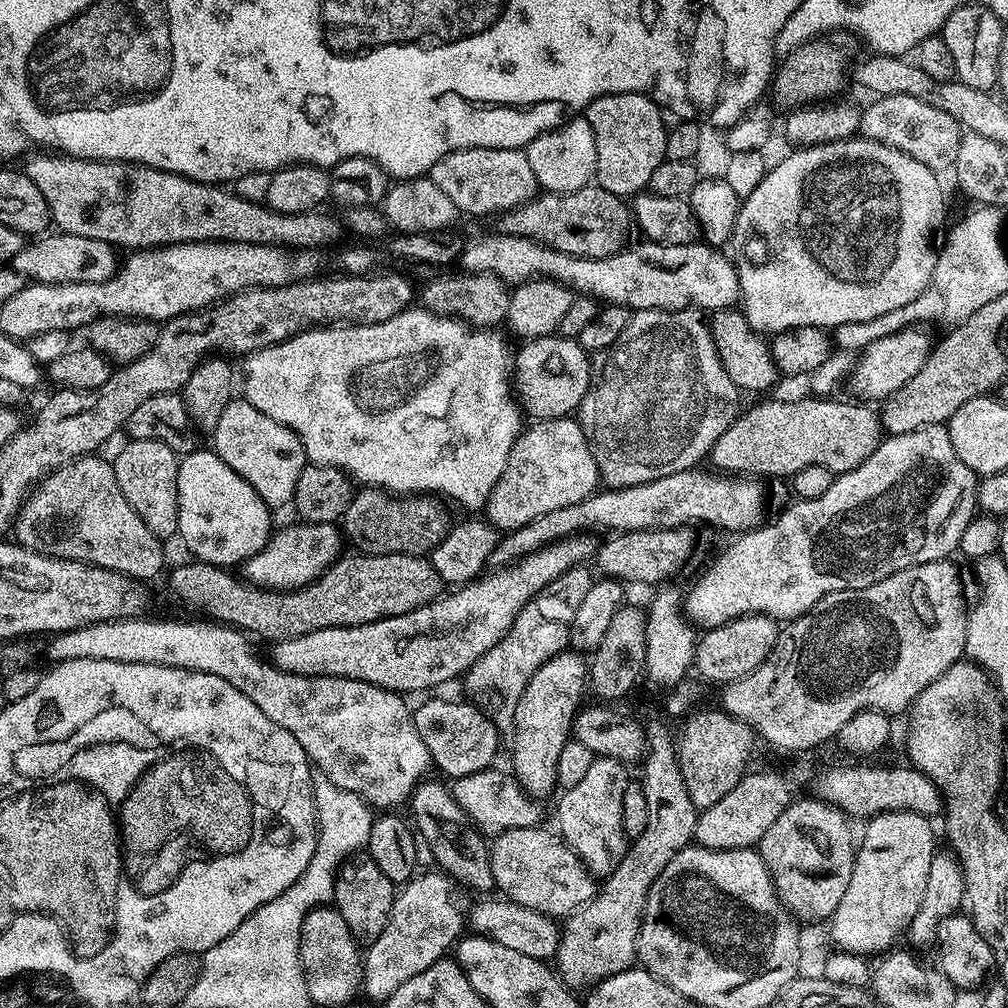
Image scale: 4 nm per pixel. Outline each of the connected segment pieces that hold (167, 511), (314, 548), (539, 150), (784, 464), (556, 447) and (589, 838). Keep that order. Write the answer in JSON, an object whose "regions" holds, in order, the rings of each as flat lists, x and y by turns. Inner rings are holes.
{"regions":[[[129,439,128,445,111,461,114,478,130,506,134,506,134,514,146,522,146,530,150,530,161,542,168,542,171,536,179,533,178,526,178,454,161,440]],[[295,523,289,528,277,527,264,548,243,562,242,576,247,583,257,584,260,588,272,588,275,592,290,592,293,588,304,588,317,580,331,564,336,563,342,552,342,532,335,523]],[[573,117,559,128,544,132,532,140,524,151,527,154,527,162,534,172,537,185,545,191,578,190,591,183,595,177,597,150,594,147,593,128,587,117]],[[837,398,807,399,764,400,753,408,745,407,714,442,710,460,717,465,713,465,724,474,791,478,798,470,817,464,839,474,862,466,878,450,882,423,875,407,864,402,843,404]],[[565,418,563,420,537,420,529,423,512,443,506,468,498,478,486,505,486,519,497,530,511,530,526,526,541,514,550,510,562,510,562,506,581,504,587,496,593,495,600,484,600,475,590,454,590,446,580,429,579,419]],[[605,756,593,759,590,770,578,782,578,786,570,786,559,793,560,805,556,808,556,820,560,823,559,835,565,844,571,848,576,859,582,861,588,871,596,878,607,878,622,862,626,847,626,837,622,826,622,802,624,792,630,786,625,765,618,760,611,760]]]}

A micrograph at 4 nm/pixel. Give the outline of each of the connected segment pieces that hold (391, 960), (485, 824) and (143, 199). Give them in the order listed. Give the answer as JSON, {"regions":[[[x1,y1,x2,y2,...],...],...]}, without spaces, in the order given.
{"regions":[[[424,870,413,875,412,879,397,891,396,901,390,910,390,918,386,918,386,930,382,930,382,934,378,934,378,938,371,941,363,953,364,986,362,992,365,997,368,995,376,1006,383,1005,384,1001,390,998,390,994,394,994,394,990,402,986,402,982,414,978,414,974,422,974,426,966,434,966,434,962,445,959,453,945,461,939,462,912,456,909,456,904,452,901,451,887,453,888,453,885,443,872]],[[491,767,482,772,455,777,451,781,450,791,458,806,466,810,472,823,488,838,498,837,506,830,537,827,541,823,540,808,536,805,539,803,525,794,515,776,507,771,496,771,495,767]],[[63,154,36,155,31,157,33,160,26,165,26,171,50,206,52,224,61,232,98,238,121,249,143,250,163,248,165,244,195,244,198,240,231,240,233,244,278,244,289,250,321,250,327,244,338,243,340,235,346,232,341,217,339,220,325,210,282,214,269,208,267,203,244,200,227,187,188,180,173,172,147,168,144,164,77,160,75,156]]]}

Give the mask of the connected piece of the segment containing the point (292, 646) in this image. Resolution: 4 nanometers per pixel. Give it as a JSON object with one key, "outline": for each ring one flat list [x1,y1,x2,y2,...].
{"outline":[[573,534,555,540,507,566,497,567,500,568,497,572,489,571,440,595,413,612,369,624,347,624,345,628,323,628,287,636,271,645,270,663,295,676,354,678,401,694,436,688,455,676,463,677,474,662,504,637,516,615,529,607,554,578,591,561,598,544,588,536,591,535]]}

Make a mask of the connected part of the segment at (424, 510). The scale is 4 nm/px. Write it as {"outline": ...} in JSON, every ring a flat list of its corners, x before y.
{"outline":[[364,486,361,487,359,491,355,493,355,495,353,495,351,502,348,503,348,508,346,511,344,511,344,515,342,517,342,532,347,539,349,536,354,543,361,544,361,546,364,547,361,549,368,554,406,554,407,556,427,557,435,548,439,546,439,544,442,542,442,538,446,535,450,527,450,521,448,521,448,512,446,509,444,509,443,503,445,504,443,499,437,498,432,494,393,494,377,486]]}

